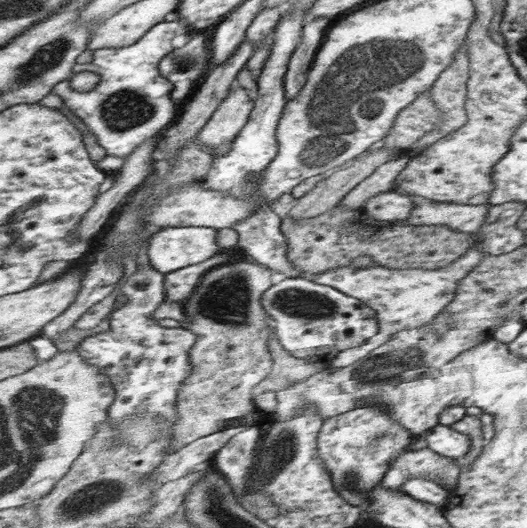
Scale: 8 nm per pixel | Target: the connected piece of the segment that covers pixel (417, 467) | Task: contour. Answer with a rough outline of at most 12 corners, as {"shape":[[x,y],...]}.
{"shape":[[433,450],[399,453],[382,485],[406,495],[410,477],[457,489],[459,461]]}

